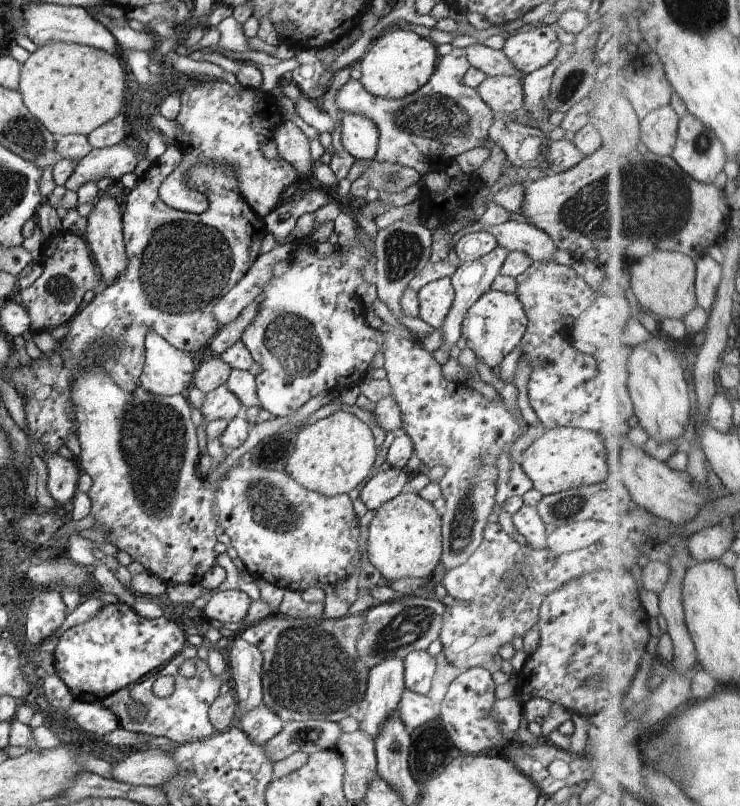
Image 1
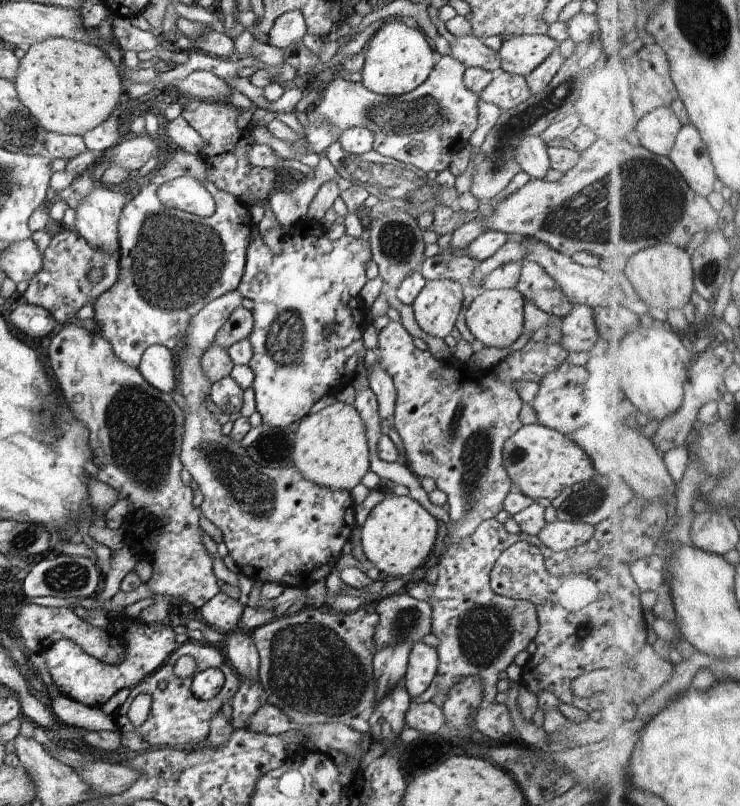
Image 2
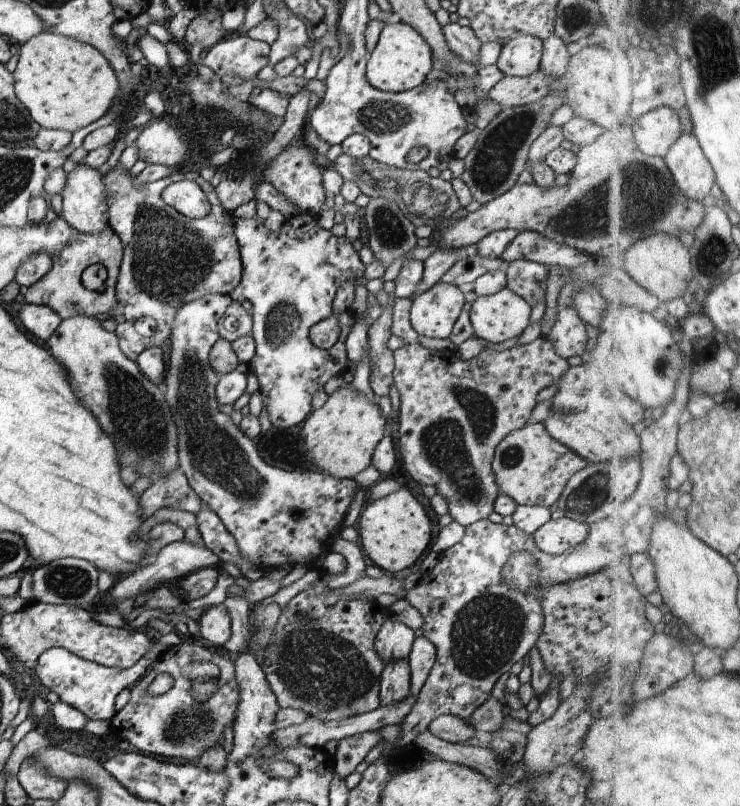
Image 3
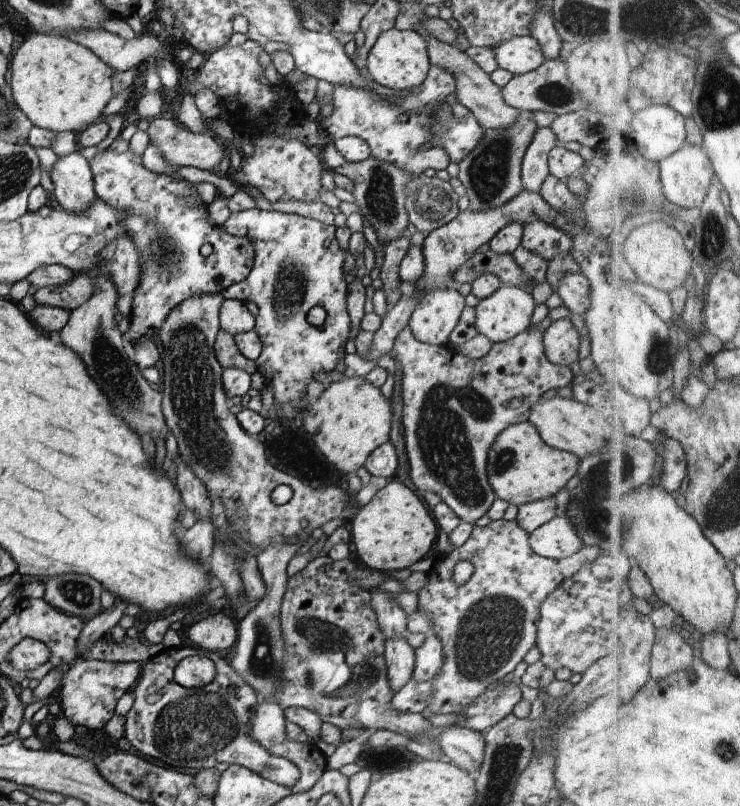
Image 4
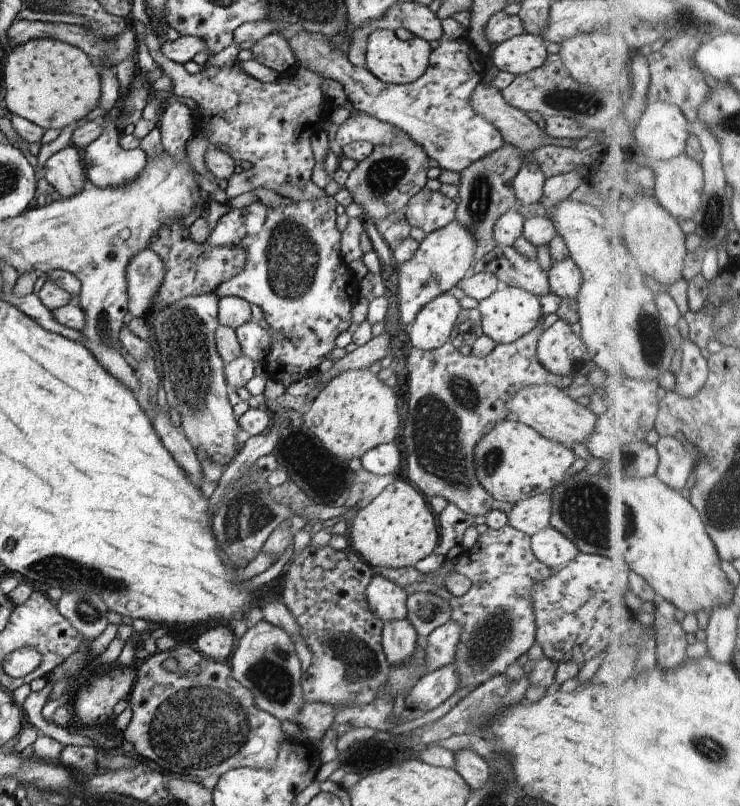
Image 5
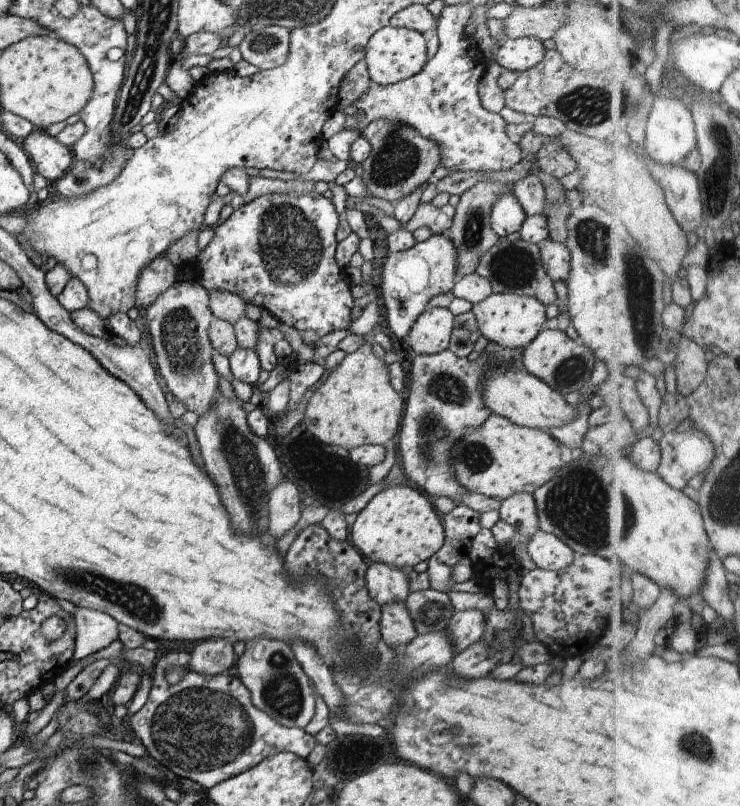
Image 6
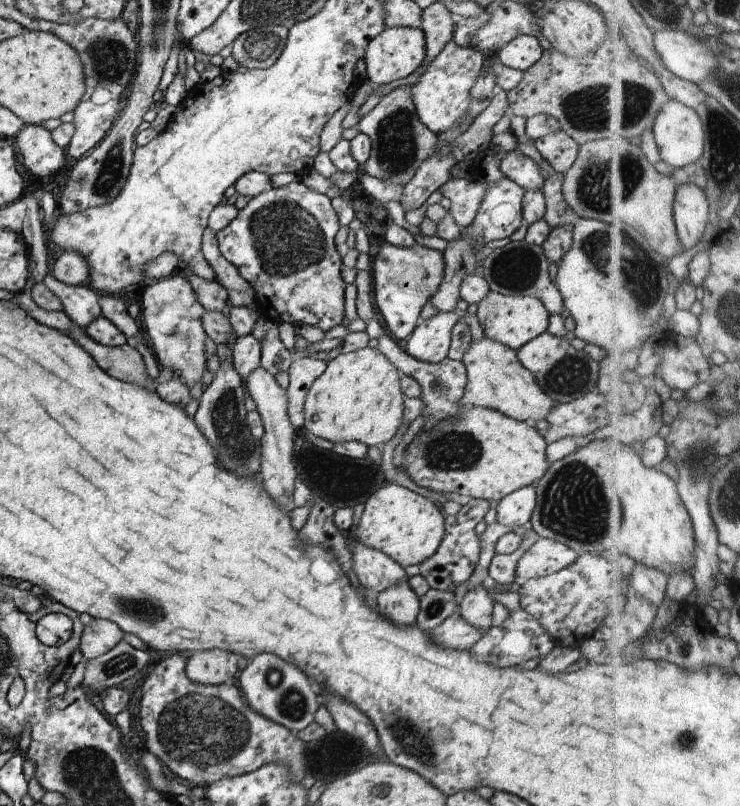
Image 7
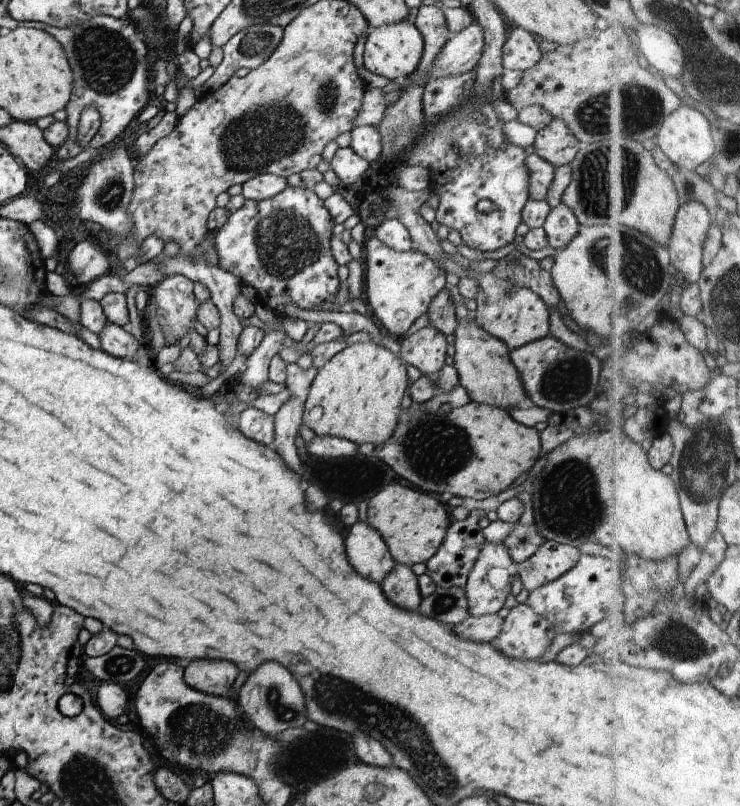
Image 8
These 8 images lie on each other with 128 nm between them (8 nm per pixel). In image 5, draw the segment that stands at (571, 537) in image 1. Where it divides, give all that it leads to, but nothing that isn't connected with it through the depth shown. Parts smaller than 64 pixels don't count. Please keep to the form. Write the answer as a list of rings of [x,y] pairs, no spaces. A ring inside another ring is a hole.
[[[550,525],[531,536],[531,550],[552,571],[568,566],[579,554],[578,548]]]

